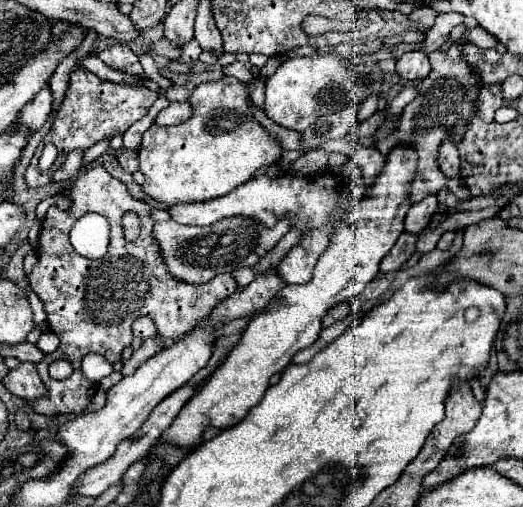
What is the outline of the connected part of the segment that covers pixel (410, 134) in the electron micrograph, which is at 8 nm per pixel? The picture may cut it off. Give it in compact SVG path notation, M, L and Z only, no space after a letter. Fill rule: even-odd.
M455 44L447 52L431 52L431 74L423 82L419 82L419 96L403 110L401 120L399 120L399 130L385 140L379 140L375 148L387 156L389 150L395 144L409 142L409 146L419 154L419 172L417 180L413 180L413 202L423 200L429 194L437 194L443 186L447 186L447 176L439 170L437 166L437 152L447 134L451 134L459 122L459 118L469 118L475 112L475 96L477 96L477 76L473 76L473 70L467 70L465 64L461 64L461 48L465 44Z

